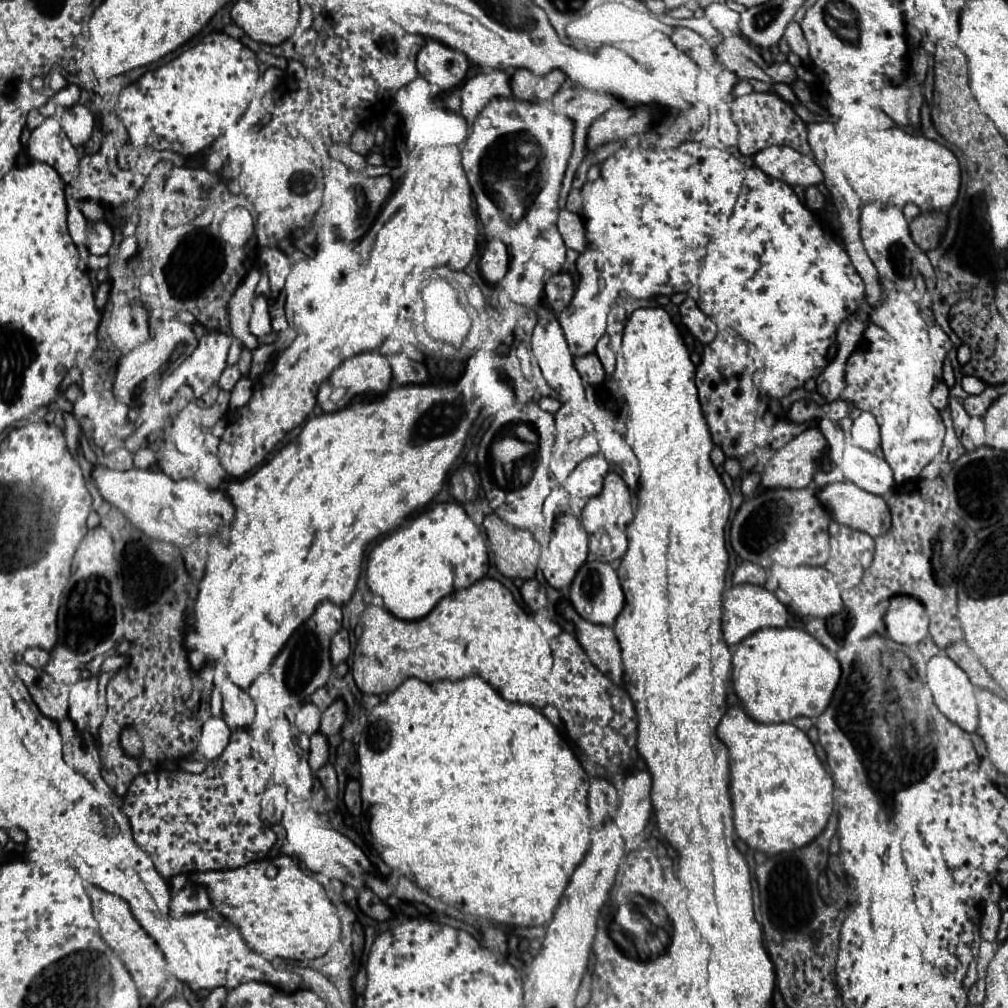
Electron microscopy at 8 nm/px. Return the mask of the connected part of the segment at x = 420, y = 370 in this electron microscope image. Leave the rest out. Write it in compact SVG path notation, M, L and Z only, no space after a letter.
M397 352L387 358L393 370L393 384L407 384L407 382L427 382L429 374L421 362L407 358L403 352Z

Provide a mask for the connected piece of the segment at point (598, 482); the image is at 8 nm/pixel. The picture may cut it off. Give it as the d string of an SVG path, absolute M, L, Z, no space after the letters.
M589 456L569 474L565 490L577 498L593 498L603 488L603 478L607 472L609 464L603 456Z

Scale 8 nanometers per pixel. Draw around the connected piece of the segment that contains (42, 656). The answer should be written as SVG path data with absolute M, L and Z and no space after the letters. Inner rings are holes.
M29 648L23 654L23 660L33 668L43 668L47 664L47 660L49 660L49 652L41 650L41 648Z

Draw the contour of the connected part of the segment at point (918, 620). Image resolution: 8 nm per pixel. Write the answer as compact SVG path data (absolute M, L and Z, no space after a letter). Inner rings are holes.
M893 596L885 614L885 626L891 640L899 644L919 644L927 638L929 618L919 600L911 596Z

